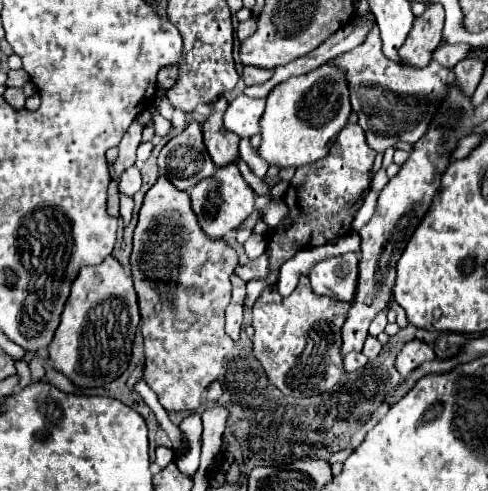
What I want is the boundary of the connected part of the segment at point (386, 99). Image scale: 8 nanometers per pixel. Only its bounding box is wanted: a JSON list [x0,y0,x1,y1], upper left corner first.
[331,23,451,151]

